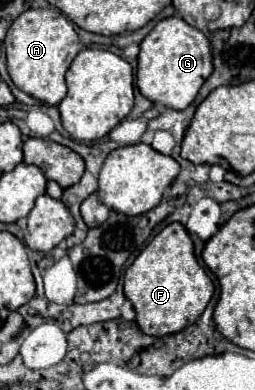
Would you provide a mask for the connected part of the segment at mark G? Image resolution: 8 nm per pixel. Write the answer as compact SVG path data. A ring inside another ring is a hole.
M181 16L161 20L141 42L137 88L145 98L149 98L155 104L185 110L195 100L199 88L211 72L213 66L209 38L201 30L189 26Z

